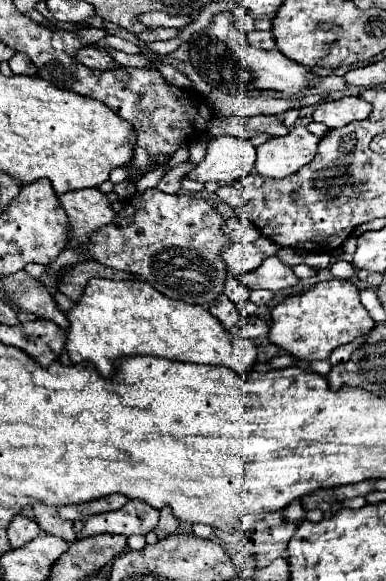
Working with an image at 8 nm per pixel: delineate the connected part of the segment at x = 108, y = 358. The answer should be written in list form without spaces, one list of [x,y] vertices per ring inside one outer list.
[[[90,279],[66,317],[70,327],[64,351],[70,355],[70,361],[92,361],[104,377],[114,373],[114,361],[124,355],[154,355],[172,361],[222,365],[242,379],[250,375],[256,363],[256,345],[228,333],[210,311],[200,305],[168,299],[156,293],[150,283],[138,279]]]

